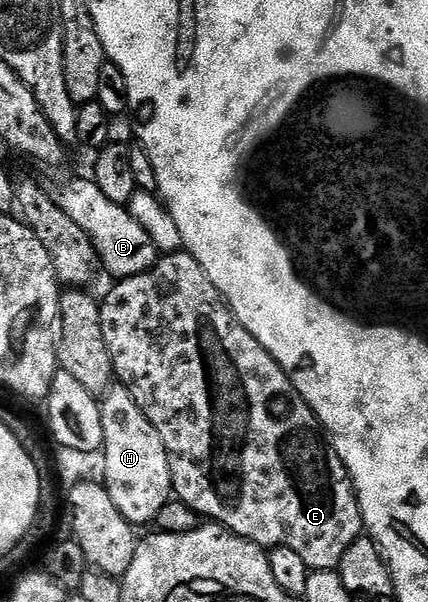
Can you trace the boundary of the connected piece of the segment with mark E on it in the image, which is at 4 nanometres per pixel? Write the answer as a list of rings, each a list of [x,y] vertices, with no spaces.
[[[182,249],[172,253],[165,253],[158,258],[152,267],[148,267],[143,273],[132,275],[126,279],[114,282],[114,287],[105,295],[105,300],[100,300],[101,309],[101,328],[103,329],[103,341],[107,341],[107,353],[111,353],[111,361],[113,362],[113,374],[116,382],[127,389],[127,393],[131,393],[131,397],[135,397],[135,405],[139,405],[139,409],[143,409],[143,413],[147,417],[147,421],[151,421],[151,425],[155,425],[155,429],[159,433],[159,437],[163,437],[163,445],[169,454],[169,464],[171,465],[171,477],[173,478],[173,495],[178,500],[186,503],[197,514],[198,517],[204,517],[206,520],[219,523],[226,527],[232,535],[243,537],[247,541],[251,541],[256,547],[272,549],[277,547],[286,547],[293,549],[295,553],[299,553],[303,561],[309,569],[314,571],[337,571],[343,561],[343,553],[347,553],[347,549],[357,539],[363,535],[363,520],[361,517],[361,506],[357,503],[357,491],[353,488],[353,479],[349,476],[349,470],[345,468],[344,461],[339,458],[337,452],[331,449],[330,440],[327,438],[326,432],[322,430],[317,421],[317,416],[313,414],[313,410],[307,405],[307,401],[293,387],[293,382],[289,380],[285,370],[274,361],[271,353],[267,353],[267,349],[262,345],[255,336],[248,331],[241,322],[233,316],[233,312],[219,298],[216,291],[209,286],[205,274],[201,271],[201,267],[193,260],[192,255],[188,251]]]

